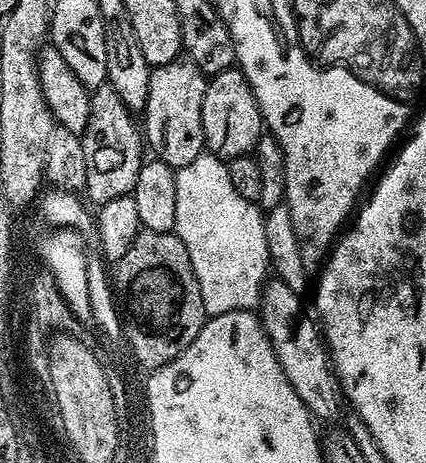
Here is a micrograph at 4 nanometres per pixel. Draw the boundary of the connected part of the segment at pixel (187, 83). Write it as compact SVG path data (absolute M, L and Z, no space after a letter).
M180 57L160 67L152 67L150 73L147 106L145 114L142 116L144 119L141 119L141 127L145 132L145 143L150 150L151 147L155 150L152 152L161 162L178 169L189 165L189 161L193 161L193 157L204 154L205 151L205 129L201 121L201 109L207 92L208 76L190 57Z

